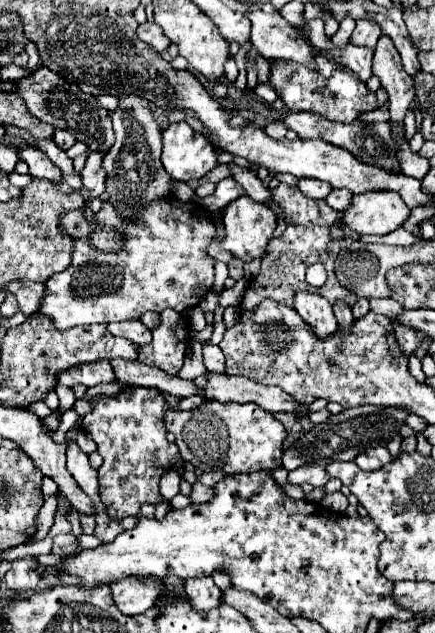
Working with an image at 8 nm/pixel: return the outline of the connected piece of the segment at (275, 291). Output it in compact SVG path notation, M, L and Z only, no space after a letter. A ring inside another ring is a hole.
M280 184L278 188L272 190L272 202L284 210L284 220L288 224L286 232L280 238L274 238L268 246L268 254L262 258L262 268L260 274L248 282L248 288L244 292L244 298L240 302L240 310L254 310L262 300L270 298L274 302L282 302L284 306L294 304L294 294L298 292L310 292L310 294L320 294L324 296L330 304L344 302L348 306L354 306L358 296L344 288L338 278L334 276L334 260L338 252L344 248L344 244L350 244L358 240L360 236L354 234L354 230L344 226L346 238L344 240L332 240L330 238L330 226L332 224L342 224L342 214L326 204L326 200L312 200L306 198L296 186ZM314 262L322 262L328 270L328 282L322 288L314 288L306 282L304 274L306 268L312 266Z

